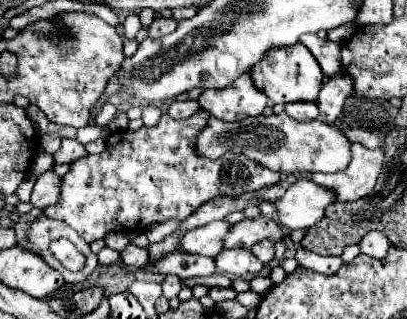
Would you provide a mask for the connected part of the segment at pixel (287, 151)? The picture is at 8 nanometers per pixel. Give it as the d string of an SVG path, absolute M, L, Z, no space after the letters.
M287 113L281 115L257 115L241 121L219 121L215 117L209 119L207 127L197 137L197 153L207 159L217 159L227 151L237 151L255 159L263 167L271 171L279 171L283 175L291 173L335 173L343 171L351 161L351 143L335 125L327 125L319 119L313 121L295 121Z

